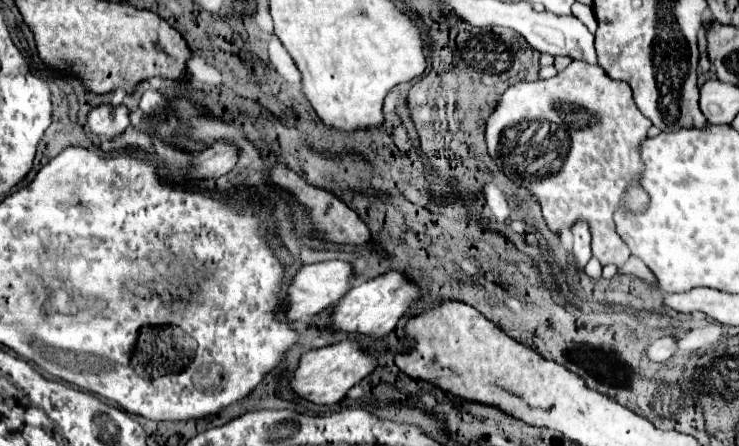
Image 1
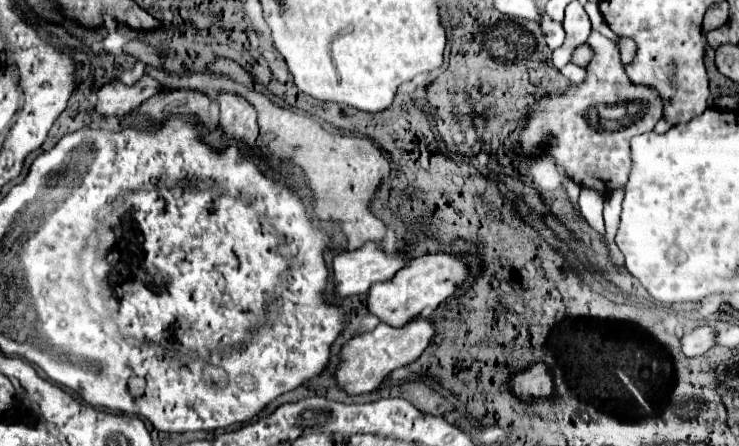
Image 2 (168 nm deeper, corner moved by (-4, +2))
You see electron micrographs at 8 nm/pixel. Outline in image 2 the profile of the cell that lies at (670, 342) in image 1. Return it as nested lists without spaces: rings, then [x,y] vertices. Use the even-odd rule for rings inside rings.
[[[710,325],[700,327],[692,335],[682,337],[682,351],[688,357],[706,355],[714,345],[716,345],[716,329]]]

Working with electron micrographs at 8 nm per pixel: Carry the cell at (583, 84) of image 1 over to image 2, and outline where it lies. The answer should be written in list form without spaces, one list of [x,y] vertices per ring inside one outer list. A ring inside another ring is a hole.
[[[592,31],[588,45],[594,49],[594,61],[586,67],[588,77],[578,85],[576,91],[556,91],[550,93],[534,103],[534,111],[528,117],[528,123],[534,125],[556,125],[552,131],[552,141],[544,145],[544,151],[552,153],[552,157],[564,167],[566,175],[570,175],[580,187],[592,187],[600,193],[610,193],[610,189],[624,187],[628,183],[632,157],[630,157],[630,139],[640,133],[648,133],[654,129],[654,125],[664,117],[664,101],[662,97],[642,85],[634,85],[620,61],[618,45],[610,39],[606,39],[602,33]],[[592,105],[632,105],[636,113],[624,119],[624,129],[610,133],[610,131],[598,131],[588,121],[588,109]]]

